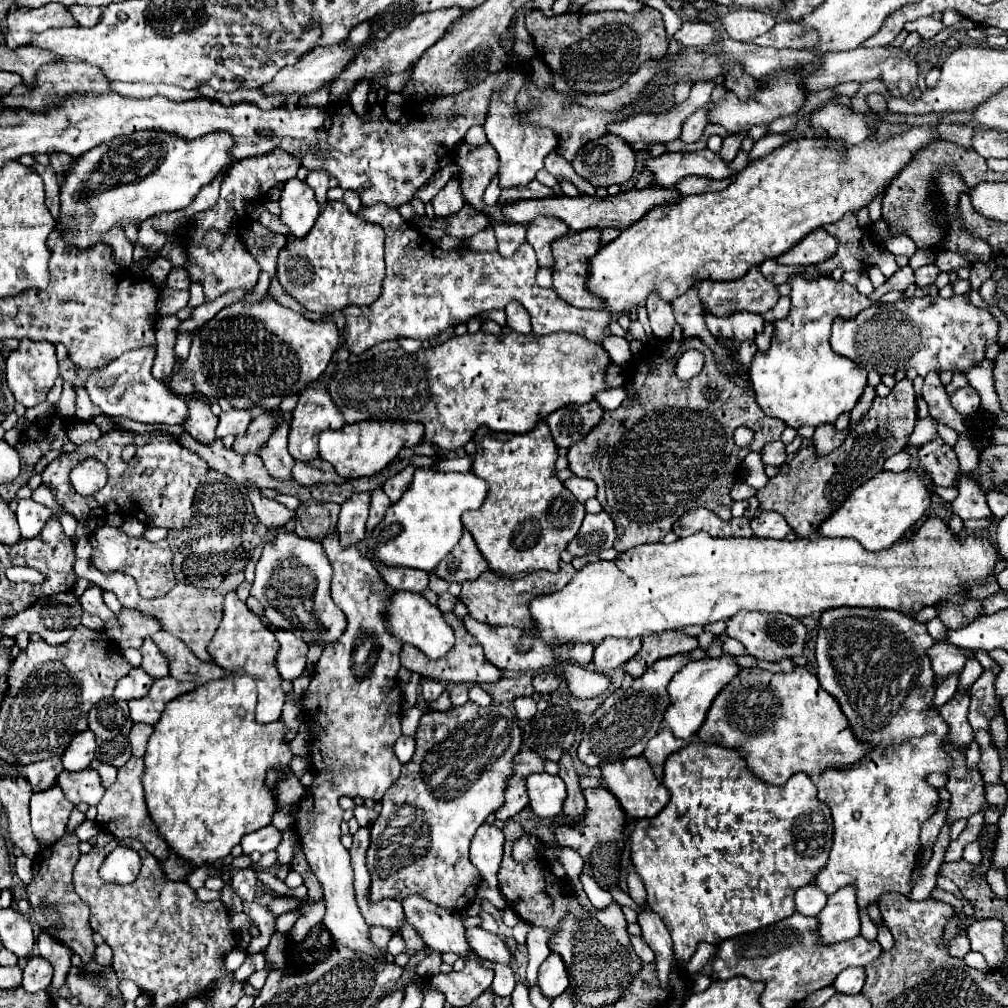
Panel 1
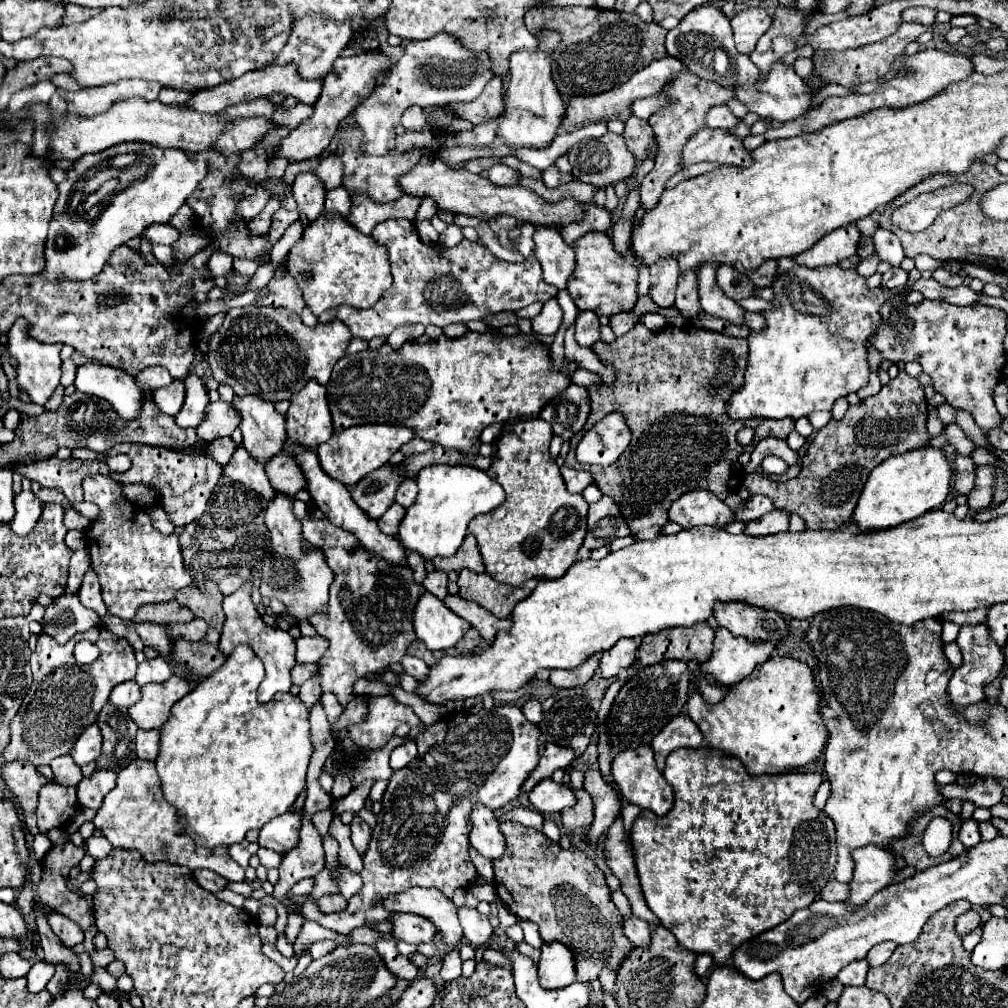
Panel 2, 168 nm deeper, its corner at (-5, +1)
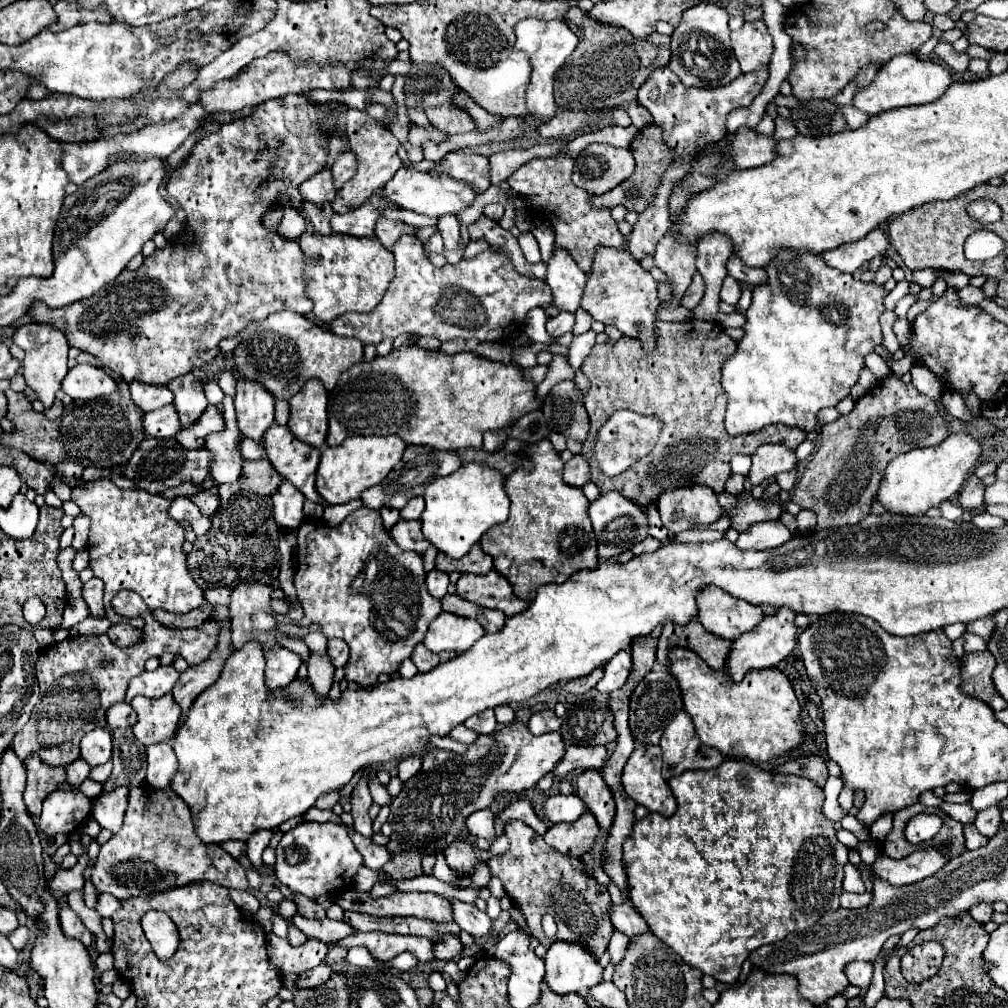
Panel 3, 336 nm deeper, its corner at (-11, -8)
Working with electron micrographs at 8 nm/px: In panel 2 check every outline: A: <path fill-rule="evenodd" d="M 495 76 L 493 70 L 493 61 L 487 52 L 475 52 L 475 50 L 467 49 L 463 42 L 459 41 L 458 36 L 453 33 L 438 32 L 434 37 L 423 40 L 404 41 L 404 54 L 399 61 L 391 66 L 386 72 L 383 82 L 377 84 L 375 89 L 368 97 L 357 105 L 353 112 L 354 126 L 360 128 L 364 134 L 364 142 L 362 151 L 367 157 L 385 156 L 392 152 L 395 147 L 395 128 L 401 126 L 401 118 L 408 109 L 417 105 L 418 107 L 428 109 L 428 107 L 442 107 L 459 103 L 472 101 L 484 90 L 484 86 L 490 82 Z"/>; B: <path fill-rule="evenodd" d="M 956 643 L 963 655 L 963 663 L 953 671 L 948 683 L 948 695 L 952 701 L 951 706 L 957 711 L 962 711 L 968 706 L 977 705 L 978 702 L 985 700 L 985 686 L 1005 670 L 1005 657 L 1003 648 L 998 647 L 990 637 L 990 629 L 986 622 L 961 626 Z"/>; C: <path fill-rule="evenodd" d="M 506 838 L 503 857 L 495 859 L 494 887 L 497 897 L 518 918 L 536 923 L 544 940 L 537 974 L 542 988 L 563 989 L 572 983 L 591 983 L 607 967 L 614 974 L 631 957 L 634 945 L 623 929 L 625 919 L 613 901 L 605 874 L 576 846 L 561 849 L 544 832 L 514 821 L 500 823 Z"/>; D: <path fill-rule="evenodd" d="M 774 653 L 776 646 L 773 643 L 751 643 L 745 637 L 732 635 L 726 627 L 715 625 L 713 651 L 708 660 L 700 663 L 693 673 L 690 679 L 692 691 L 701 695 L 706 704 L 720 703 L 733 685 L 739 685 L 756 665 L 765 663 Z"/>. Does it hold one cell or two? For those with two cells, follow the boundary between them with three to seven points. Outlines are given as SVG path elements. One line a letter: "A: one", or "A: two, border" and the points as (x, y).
A: one
B: one
C: two, border (545, 942), (555, 940), (569, 950), (574, 962), (576, 981)
D: one

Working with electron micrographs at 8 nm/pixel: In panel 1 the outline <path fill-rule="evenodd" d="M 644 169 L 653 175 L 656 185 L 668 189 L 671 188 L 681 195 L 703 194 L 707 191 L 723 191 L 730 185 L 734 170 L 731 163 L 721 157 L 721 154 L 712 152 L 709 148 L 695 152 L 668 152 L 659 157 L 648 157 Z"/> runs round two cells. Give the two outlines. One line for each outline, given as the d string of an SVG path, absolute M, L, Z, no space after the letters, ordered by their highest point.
M709 148L695 152L668 152L659 157L648 157L644 169L653 175L656 185L668 189L686 177L705 177L721 180L733 178L731 163Z
M686 177L679 181L678 185L671 186L681 195L703 194L707 191L723 191L730 185L733 178L722 178L721 180L709 179L705 177Z

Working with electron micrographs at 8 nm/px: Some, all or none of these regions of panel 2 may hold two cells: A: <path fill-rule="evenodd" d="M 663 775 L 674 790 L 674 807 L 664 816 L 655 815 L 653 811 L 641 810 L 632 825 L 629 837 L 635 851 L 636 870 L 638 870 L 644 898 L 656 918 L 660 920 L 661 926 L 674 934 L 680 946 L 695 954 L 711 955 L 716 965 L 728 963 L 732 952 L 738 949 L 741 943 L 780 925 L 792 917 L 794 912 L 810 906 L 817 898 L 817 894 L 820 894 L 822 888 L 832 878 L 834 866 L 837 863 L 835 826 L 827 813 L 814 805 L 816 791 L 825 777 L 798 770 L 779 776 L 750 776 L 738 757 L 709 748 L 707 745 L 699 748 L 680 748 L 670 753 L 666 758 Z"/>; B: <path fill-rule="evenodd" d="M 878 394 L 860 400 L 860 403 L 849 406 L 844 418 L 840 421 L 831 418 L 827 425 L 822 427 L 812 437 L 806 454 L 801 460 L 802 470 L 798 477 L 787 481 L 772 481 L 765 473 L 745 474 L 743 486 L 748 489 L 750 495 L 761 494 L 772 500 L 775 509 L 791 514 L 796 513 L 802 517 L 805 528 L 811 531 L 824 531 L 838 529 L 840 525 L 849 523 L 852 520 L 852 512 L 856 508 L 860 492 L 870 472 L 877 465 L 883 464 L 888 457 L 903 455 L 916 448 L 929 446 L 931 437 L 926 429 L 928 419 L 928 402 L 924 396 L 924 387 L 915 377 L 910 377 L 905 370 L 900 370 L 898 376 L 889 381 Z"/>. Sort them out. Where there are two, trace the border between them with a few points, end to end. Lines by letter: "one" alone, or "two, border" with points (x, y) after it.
A: one
B: one

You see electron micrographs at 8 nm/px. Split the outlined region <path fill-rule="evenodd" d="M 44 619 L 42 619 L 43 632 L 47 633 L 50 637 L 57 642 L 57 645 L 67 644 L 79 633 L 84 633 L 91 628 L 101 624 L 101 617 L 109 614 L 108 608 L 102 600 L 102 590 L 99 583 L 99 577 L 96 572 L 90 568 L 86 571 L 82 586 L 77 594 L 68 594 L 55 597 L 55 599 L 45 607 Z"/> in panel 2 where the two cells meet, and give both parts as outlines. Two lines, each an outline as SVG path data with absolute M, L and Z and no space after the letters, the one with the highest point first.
M92 568L86 571L83 577L82 586L80 586L77 595L84 607L95 611L100 618L109 614L108 608L106 608L104 600L102 600L102 590L99 583L99 577Z
M64 592L64 595L55 597L45 610L43 632L52 637L57 645L64 646L77 634L101 624L100 616L84 607L77 594Z

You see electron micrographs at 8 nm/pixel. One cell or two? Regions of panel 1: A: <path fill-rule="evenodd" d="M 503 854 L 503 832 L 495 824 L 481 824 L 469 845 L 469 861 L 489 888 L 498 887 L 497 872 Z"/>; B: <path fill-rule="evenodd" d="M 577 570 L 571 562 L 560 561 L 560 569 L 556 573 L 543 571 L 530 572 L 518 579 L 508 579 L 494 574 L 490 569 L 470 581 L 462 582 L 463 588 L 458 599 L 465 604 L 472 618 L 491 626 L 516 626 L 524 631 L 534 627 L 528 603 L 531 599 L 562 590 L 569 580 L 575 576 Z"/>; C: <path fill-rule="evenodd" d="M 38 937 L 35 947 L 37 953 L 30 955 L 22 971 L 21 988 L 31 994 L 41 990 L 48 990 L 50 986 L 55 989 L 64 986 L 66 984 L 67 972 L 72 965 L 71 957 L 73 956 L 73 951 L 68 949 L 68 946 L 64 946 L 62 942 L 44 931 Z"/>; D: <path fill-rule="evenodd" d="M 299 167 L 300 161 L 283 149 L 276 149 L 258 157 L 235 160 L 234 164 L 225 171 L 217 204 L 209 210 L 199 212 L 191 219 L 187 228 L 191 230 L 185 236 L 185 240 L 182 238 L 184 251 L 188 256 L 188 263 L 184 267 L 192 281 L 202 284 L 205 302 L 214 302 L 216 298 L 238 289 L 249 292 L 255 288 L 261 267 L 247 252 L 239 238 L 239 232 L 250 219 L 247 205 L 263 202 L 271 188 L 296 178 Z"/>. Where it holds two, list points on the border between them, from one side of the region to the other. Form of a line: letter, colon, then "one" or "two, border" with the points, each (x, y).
A: one
B: one
C: two, border (36, 953), (44, 957), (52, 965), (53, 973), (50, 985)
D: one

